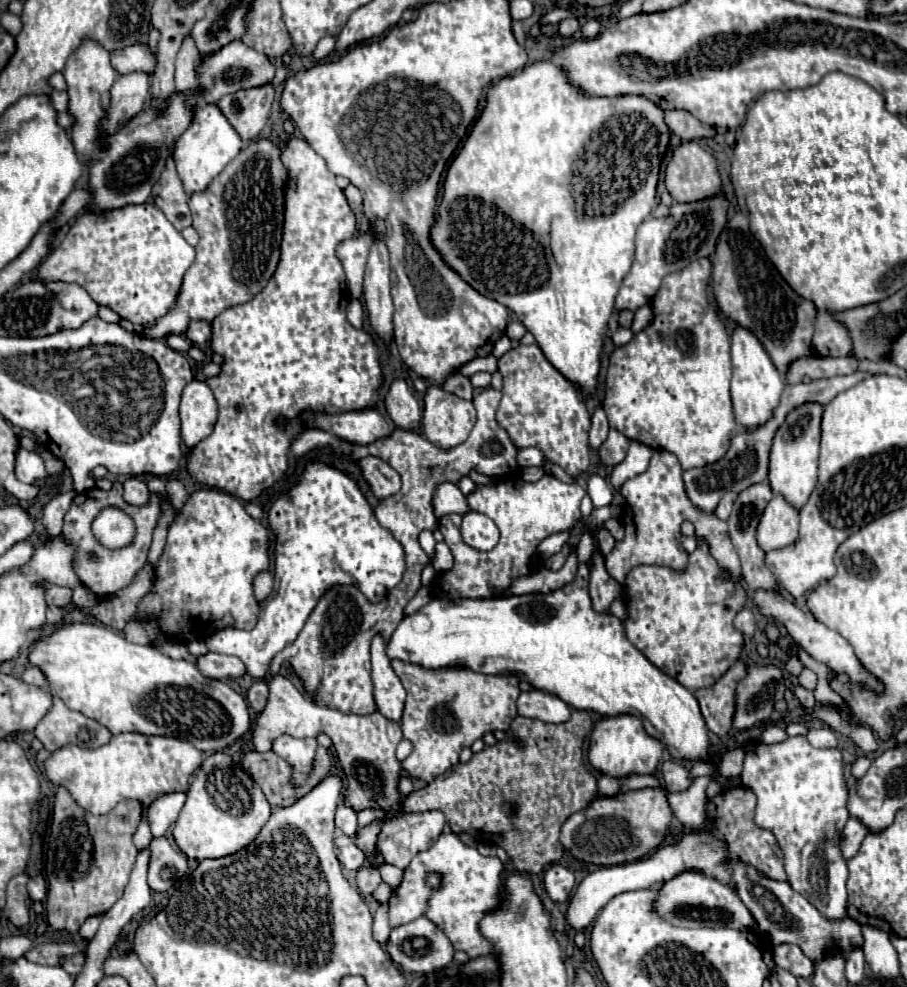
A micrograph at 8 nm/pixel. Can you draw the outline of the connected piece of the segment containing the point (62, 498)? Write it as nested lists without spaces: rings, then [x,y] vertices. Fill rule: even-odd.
[[[63,493],[63,495],[57,495],[53,497],[47,505],[45,505],[45,515],[43,515],[43,525],[49,533],[49,537],[57,537],[61,533],[61,527],[63,527],[63,517],[65,513],[69,511],[71,507],[71,501],[73,501],[75,493]]]

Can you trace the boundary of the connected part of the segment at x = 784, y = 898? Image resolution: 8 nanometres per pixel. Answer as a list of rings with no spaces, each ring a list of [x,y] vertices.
[[[687,831],[679,845],[675,847],[659,847],[651,857],[635,861],[635,863],[625,863],[625,865],[613,865],[613,867],[603,867],[599,871],[589,873],[583,883],[579,883],[575,895],[569,901],[569,911],[567,911],[567,921],[575,929],[587,927],[595,915],[619,893],[625,891],[637,891],[637,889],[653,889],[657,883],[667,881],[675,877],[681,871],[703,871],[709,877],[725,883],[725,885],[735,885],[739,899],[749,907],[753,917],[759,923],[761,933],[773,943],[793,943],[797,945],[813,963],[823,961],[827,953],[839,951],[843,955],[851,953],[853,949],[863,947],[863,931],[857,921],[851,917],[845,919],[827,919],[821,915],[803,895],[795,893],[787,883],[779,883],[773,879],[767,879],[759,875],[751,865],[747,863],[729,863],[727,847],[723,841],[719,841],[715,835],[709,831]]]

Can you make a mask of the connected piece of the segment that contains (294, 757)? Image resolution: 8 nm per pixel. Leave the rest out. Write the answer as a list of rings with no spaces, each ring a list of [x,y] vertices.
[[[281,735],[273,741],[273,751],[285,761],[289,761],[299,773],[311,769],[317,747],[315,738],[296,739],[289,735]]]

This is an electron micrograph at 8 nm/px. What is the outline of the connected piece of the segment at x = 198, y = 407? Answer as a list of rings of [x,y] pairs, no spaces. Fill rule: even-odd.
[[[191,381],[181,395],[181,435],[187,447],[197,445],[209,433],[217,421],[217,401],[205,381]]]

